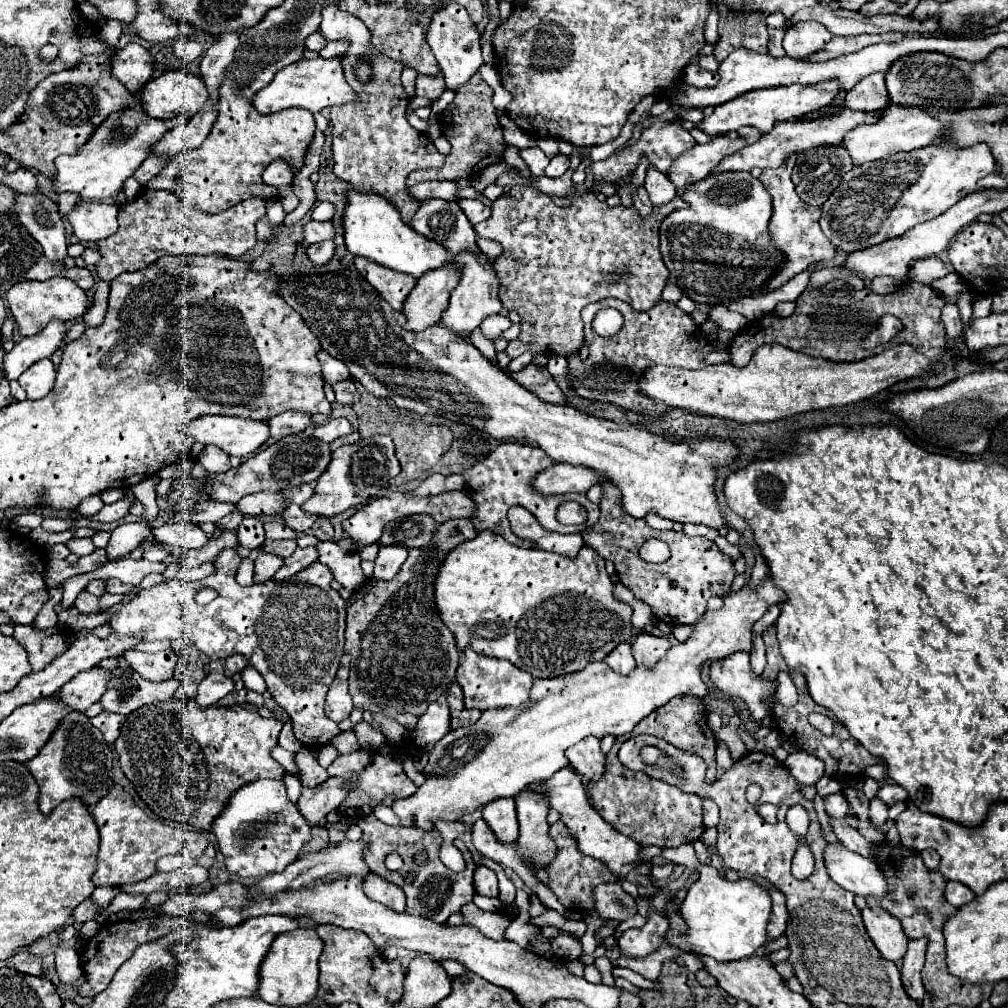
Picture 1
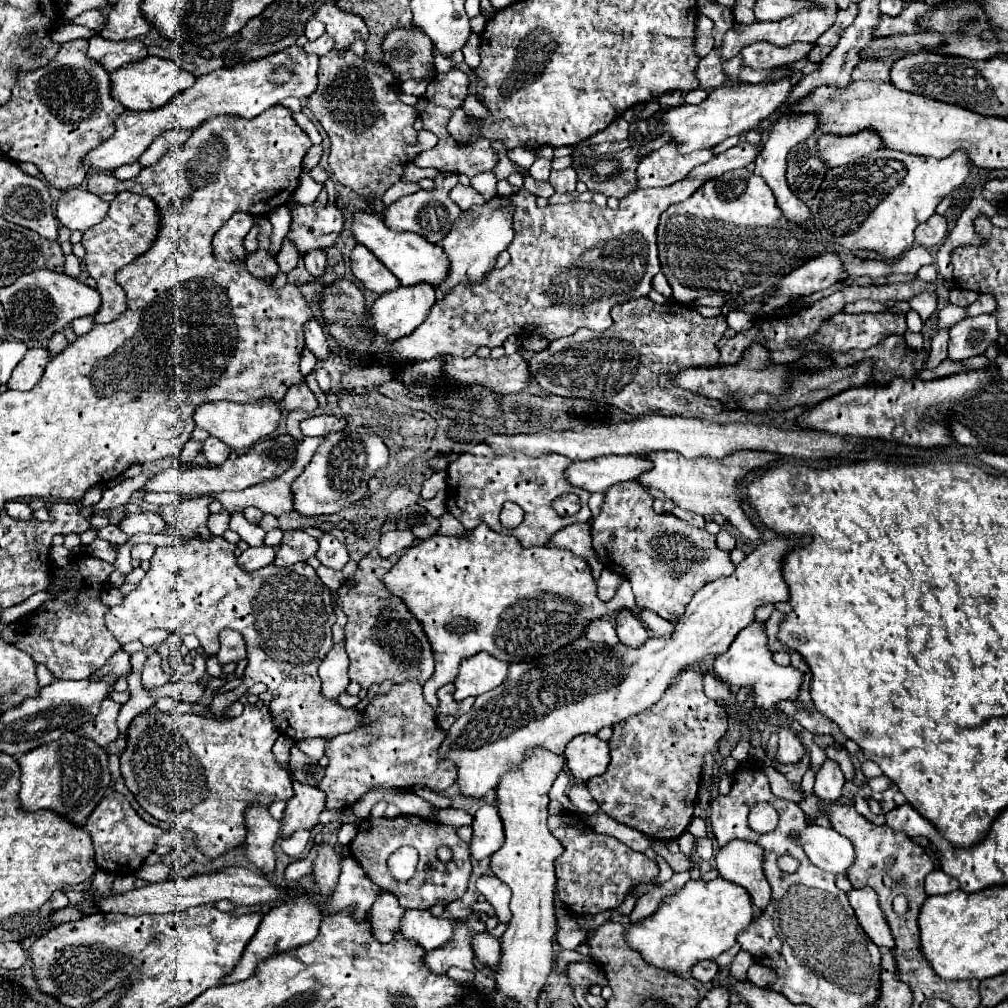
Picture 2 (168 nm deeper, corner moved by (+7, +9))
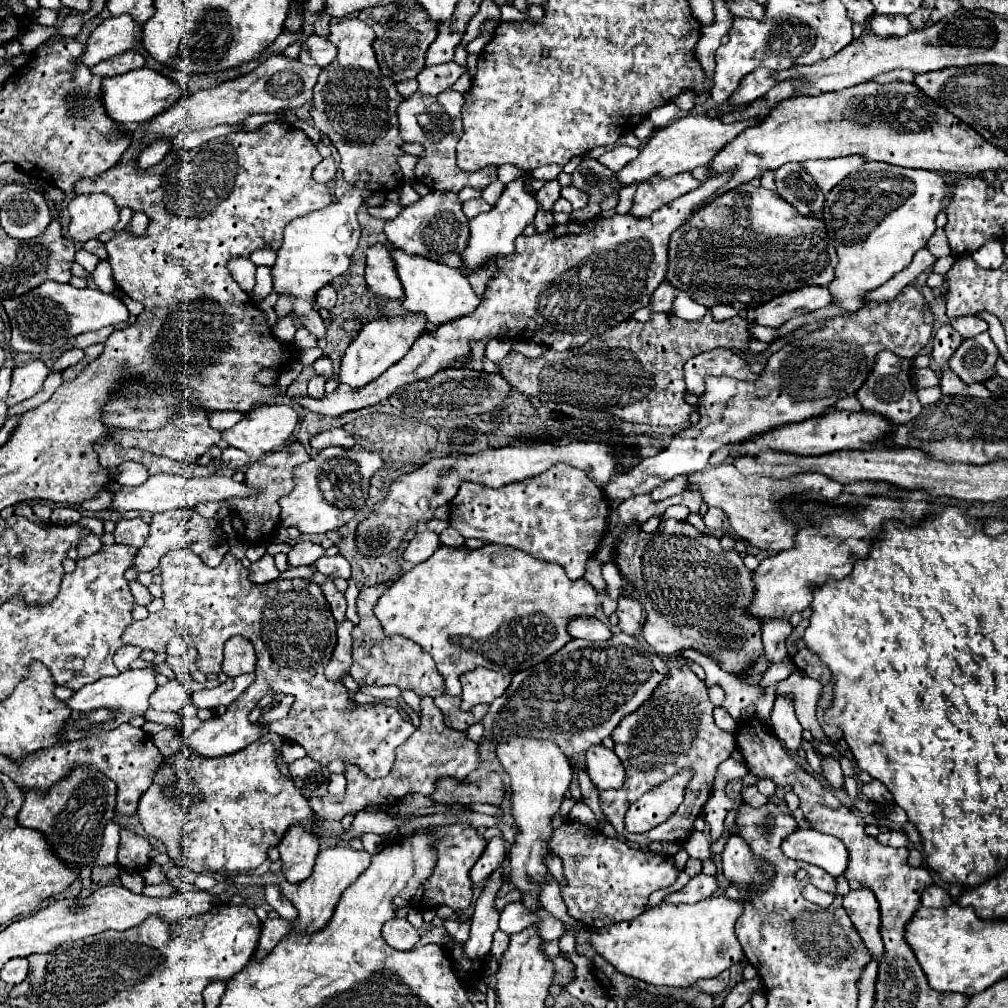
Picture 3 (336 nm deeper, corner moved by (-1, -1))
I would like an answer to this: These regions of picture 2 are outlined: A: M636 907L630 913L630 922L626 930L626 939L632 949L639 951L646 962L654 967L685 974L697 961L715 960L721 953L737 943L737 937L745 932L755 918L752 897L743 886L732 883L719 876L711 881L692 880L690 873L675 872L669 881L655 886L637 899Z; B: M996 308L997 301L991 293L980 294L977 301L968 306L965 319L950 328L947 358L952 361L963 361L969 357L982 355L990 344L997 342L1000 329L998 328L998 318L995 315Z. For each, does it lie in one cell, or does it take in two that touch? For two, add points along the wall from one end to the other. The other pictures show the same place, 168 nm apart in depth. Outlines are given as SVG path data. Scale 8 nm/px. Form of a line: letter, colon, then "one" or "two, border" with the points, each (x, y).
A: two, border (690, 879), (676, 892), (666, 896), (653, 914), (629, 925)
B: two, border (994, 313), (983, 312), (974, 316), (966, 316)

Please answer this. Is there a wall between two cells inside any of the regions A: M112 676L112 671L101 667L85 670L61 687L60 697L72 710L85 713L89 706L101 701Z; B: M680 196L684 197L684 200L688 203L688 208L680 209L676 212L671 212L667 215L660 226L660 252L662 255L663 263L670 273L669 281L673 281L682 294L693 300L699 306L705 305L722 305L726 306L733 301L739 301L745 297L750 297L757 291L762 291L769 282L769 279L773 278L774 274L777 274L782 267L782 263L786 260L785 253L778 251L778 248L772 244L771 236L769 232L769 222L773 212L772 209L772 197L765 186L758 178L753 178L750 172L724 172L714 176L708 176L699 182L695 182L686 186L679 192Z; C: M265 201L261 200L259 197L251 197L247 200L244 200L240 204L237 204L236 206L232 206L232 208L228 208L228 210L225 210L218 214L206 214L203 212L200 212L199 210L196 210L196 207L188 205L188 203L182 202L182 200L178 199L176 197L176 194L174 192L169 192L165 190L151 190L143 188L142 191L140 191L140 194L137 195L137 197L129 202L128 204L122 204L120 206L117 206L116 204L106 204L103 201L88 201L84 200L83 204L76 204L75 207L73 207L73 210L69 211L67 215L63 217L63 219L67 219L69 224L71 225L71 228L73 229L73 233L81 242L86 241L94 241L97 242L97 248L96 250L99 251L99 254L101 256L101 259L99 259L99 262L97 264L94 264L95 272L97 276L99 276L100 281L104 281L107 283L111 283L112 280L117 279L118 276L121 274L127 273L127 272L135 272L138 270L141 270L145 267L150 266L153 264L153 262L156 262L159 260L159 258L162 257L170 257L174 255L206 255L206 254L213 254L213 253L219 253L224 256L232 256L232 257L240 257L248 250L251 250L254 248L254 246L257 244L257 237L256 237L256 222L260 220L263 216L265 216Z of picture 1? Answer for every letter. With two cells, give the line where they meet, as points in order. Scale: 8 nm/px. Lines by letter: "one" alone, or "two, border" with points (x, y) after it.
A: one
B: one
C: two, border (119, 206), (117, 211), (117, 229), (97, 242)

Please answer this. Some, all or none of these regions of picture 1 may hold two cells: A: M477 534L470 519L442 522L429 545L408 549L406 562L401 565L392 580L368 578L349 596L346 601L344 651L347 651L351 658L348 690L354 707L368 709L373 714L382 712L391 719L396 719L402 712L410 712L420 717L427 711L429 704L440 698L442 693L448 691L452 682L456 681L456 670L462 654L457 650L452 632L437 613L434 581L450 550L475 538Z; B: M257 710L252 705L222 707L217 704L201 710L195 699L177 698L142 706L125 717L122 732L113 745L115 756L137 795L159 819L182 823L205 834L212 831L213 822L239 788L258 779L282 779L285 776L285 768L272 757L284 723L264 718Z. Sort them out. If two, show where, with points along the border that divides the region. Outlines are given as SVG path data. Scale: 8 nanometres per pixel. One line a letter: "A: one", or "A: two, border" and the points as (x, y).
A: one
B: one

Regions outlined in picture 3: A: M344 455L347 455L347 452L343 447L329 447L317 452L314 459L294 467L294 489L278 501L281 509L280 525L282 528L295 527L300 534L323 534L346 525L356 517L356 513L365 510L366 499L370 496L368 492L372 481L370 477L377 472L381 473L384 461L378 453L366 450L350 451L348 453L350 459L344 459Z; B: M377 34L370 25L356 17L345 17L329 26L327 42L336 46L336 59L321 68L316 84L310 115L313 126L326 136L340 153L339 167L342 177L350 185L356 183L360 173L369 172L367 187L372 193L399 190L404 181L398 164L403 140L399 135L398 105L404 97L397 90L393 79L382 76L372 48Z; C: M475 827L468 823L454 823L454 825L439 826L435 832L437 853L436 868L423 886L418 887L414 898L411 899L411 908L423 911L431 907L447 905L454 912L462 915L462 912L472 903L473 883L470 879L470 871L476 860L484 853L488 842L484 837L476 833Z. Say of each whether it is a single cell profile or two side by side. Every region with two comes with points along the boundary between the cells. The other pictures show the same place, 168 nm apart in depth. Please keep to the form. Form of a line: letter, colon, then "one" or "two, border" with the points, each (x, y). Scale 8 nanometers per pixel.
A: one
B: one
C: one

